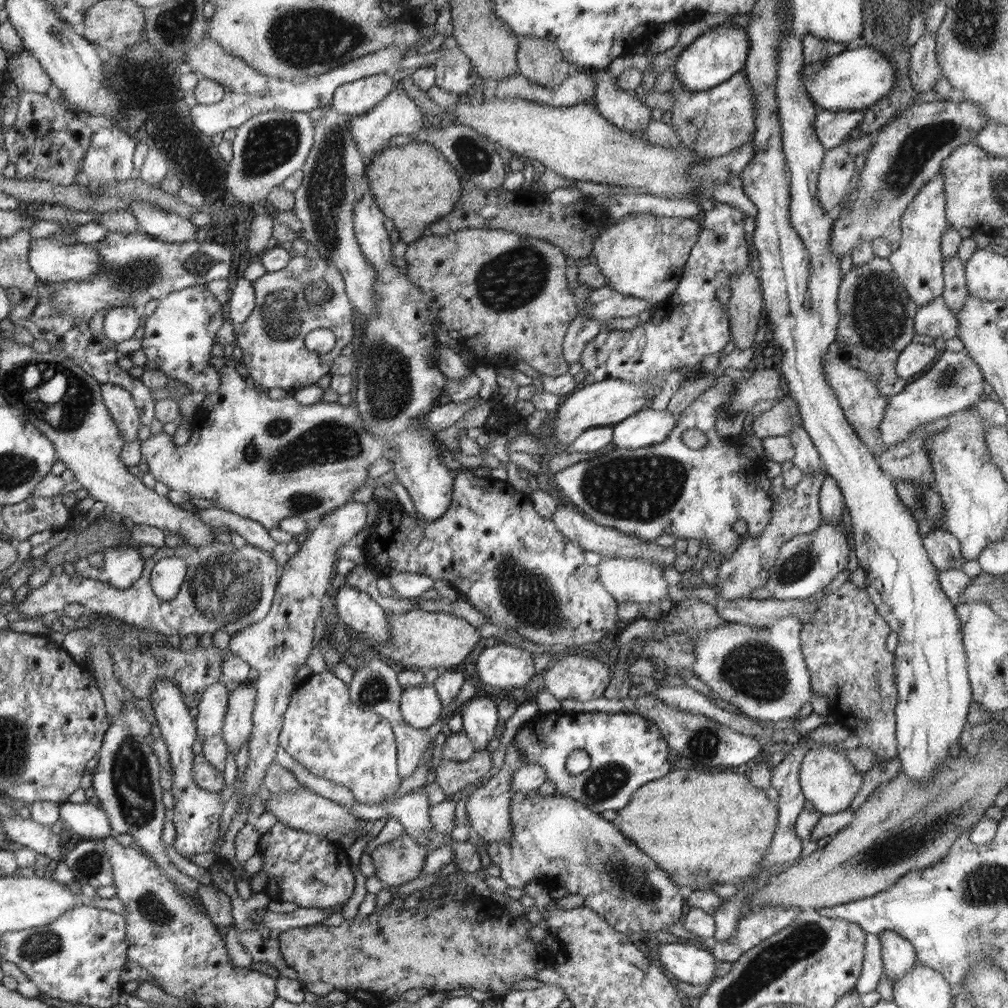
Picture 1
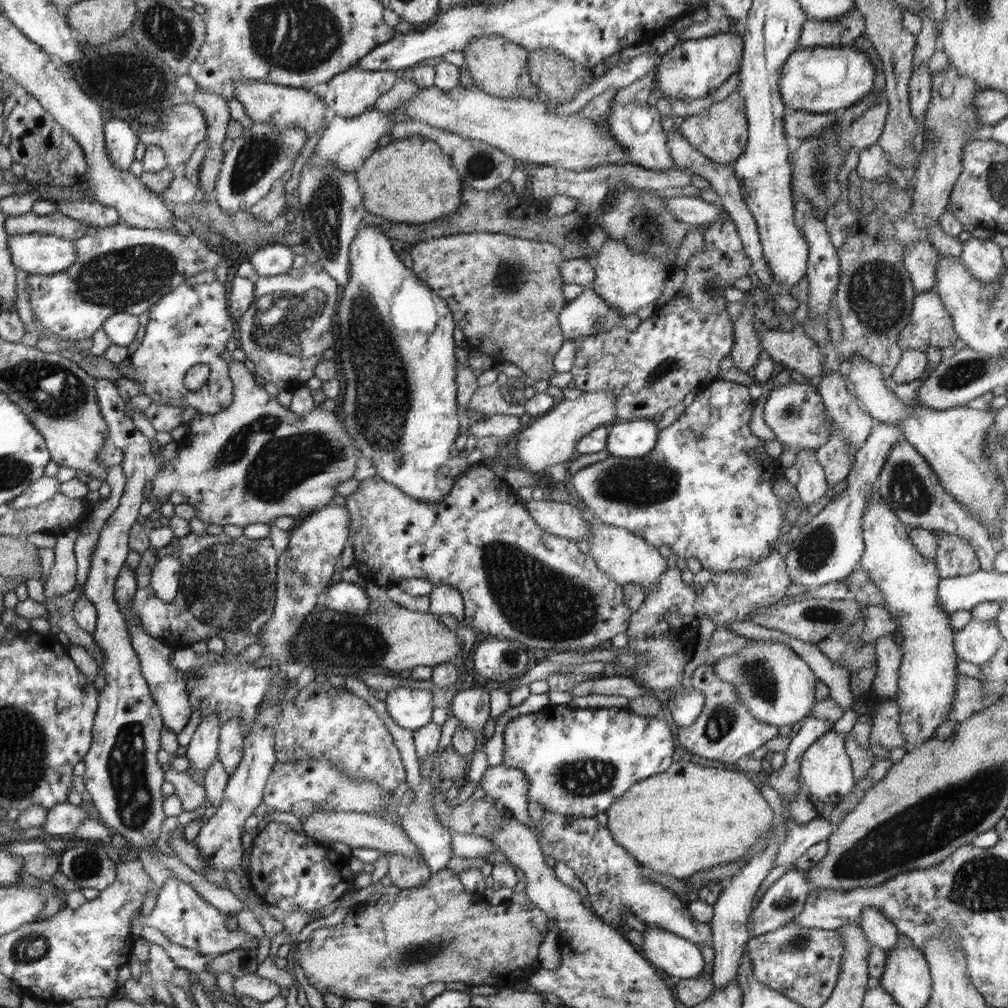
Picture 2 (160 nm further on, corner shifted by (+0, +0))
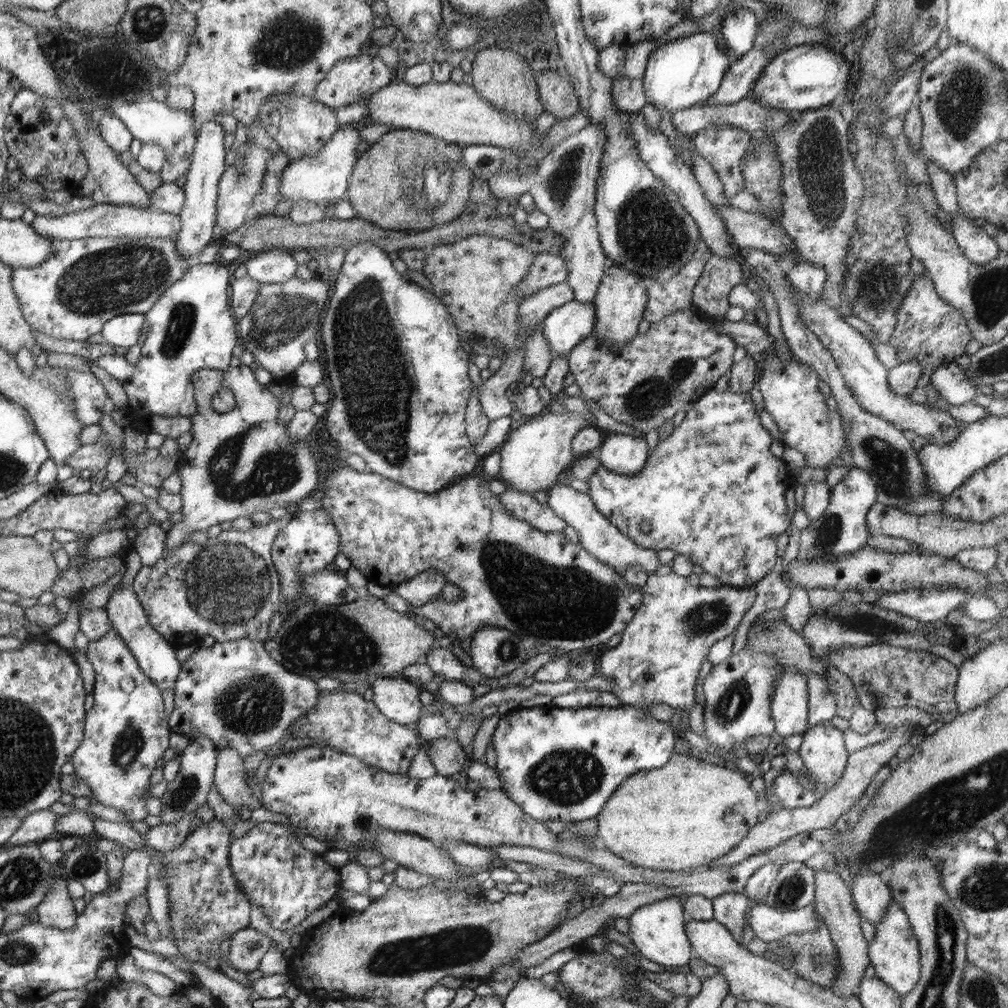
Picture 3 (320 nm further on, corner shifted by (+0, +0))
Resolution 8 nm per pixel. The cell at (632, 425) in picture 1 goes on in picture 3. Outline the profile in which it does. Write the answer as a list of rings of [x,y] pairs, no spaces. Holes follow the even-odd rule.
[[[610,433],[597,450],[600,465],[610,472],[634,477],[646,465],[649,447],[645,438]]]

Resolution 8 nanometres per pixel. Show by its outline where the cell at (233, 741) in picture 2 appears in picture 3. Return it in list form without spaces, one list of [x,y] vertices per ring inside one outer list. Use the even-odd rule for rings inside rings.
[[[226,747],[218,750],[213,786],[228,804],[235,808],[247,806],[248,810],[252,810],[262,807],[263,804],[254,796],[247,783],[244,761],[245,758],[236,749]]]

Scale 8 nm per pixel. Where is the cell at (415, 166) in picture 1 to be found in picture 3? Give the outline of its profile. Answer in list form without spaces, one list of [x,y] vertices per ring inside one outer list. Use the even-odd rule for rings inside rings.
[[[394,129],[369,145],[364,146],[356,164],[353,166],[347,199],[362,218],[388,230],[426,230],[436,224],[444,224],[461,216],[469,204],[469,196],[476,180],[474,171],[465,163],[462,146],[451,143],[418,130]],[[433,156],[440,158],[452,169],[452,188],[450,196],[442,206],[424,210],[415,206],[414,198],[403,192],[403,182],[411,168],[420,161]]]

